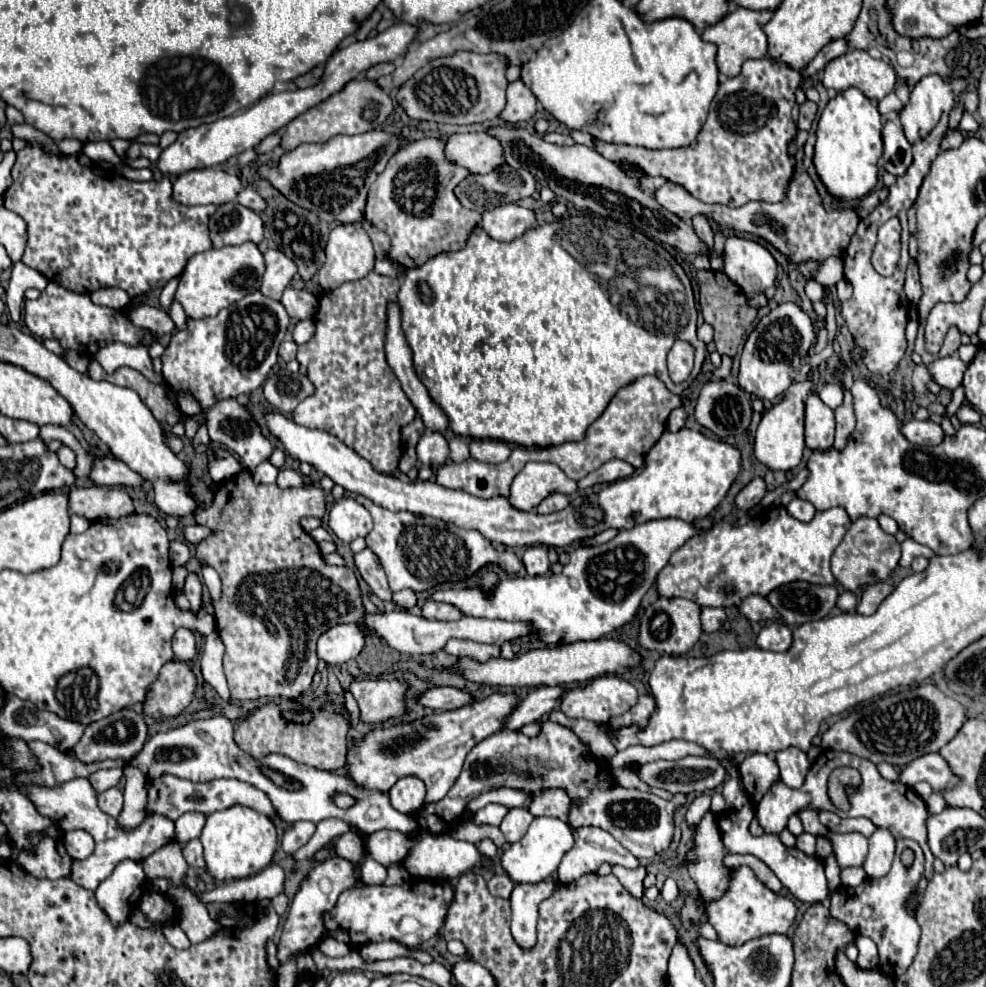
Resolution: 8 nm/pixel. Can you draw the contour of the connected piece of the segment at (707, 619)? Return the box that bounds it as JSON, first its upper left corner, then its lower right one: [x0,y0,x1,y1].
[702,608,726,632]

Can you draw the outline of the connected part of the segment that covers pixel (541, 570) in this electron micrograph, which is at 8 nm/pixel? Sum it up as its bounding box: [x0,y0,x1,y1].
[522,546,550,576]

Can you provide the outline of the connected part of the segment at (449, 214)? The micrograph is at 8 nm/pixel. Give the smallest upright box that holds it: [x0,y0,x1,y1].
[364,136,482,268]

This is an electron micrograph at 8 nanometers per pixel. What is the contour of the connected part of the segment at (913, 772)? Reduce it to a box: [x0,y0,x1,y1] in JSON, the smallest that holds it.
[900,752,958,790]

